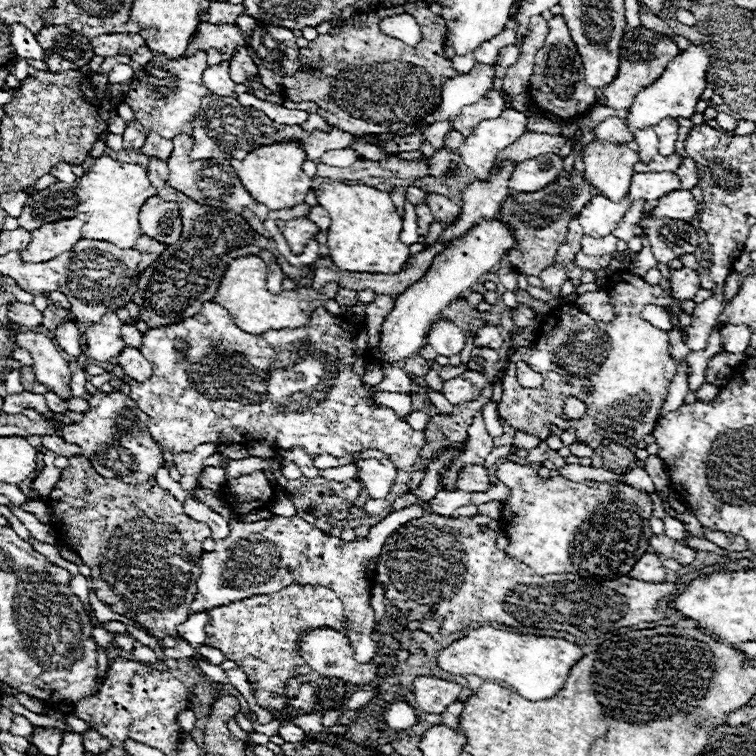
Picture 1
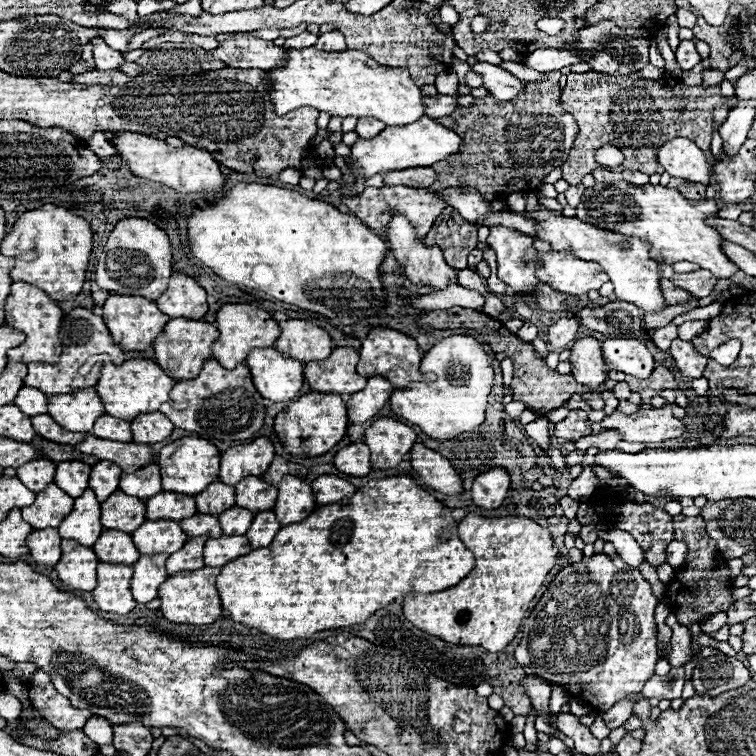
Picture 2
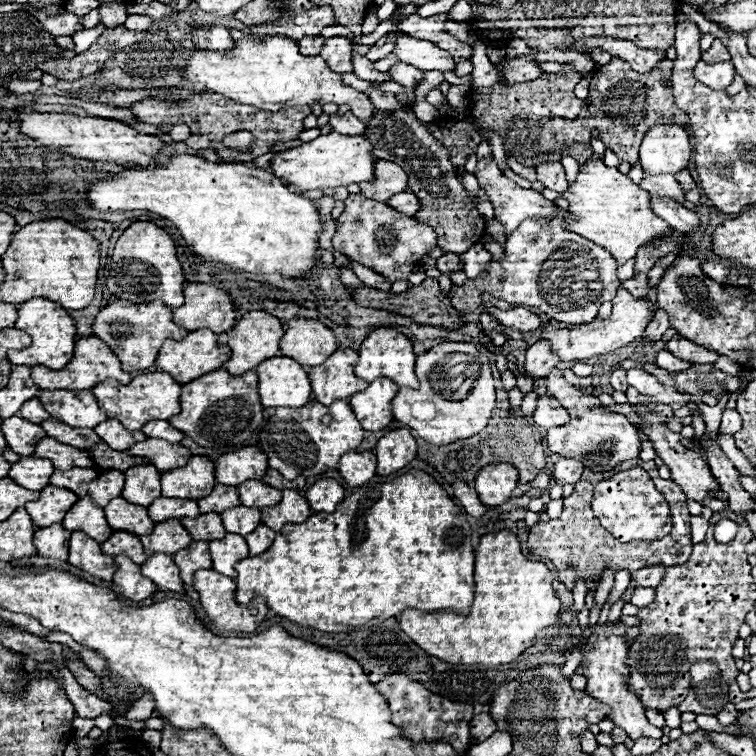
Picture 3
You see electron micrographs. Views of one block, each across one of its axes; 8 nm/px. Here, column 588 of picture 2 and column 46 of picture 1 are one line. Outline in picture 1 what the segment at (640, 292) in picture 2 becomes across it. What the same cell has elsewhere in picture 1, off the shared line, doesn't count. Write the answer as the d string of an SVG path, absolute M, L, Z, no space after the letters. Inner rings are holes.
M80 214L78 218L58 220L50 226L42 226L32 232L30 246L20 252L24 262L44 262L60 256L74 248L80 240L80 230L86 224L86 216Z

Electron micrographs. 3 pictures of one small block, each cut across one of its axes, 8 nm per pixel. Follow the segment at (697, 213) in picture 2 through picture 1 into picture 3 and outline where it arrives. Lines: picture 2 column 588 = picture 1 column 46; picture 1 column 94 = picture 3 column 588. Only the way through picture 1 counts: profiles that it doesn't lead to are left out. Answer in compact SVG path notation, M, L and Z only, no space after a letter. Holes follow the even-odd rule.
M588 160L580 164L580 172L570 188L562 194L570 202L570 214L574 218L566 218L566 230L576 232L598 246L604 246L618 264L628 262L636 256L636 250L670 232L670 226L650 210L650 194L634 184L626 174L618 172L618 168L608 168L600 160Z

